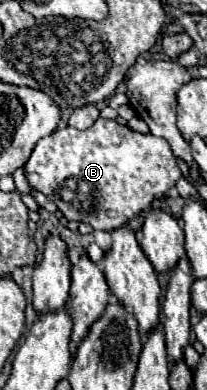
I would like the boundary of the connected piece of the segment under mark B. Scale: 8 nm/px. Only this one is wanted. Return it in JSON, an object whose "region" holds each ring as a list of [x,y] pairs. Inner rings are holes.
{"region":[[[101,117],[95,121],[93,127],[85,131],[65,127],[39,139],[23,169],[31,187],[53,199],[53,203],[59,207],[59,211],[67,221],[87,223],[93,229],[101,231],[119,229],[127,221],[137,217],[141,211],[147,211],[153,205],[153,201],[163,201],[183,175],[177,165],[177,157],[173,155],[165,139],[155,137],[151,133],[147,135],[137,133],[127,125],[119,125],[113,119],[101,119]]]}

